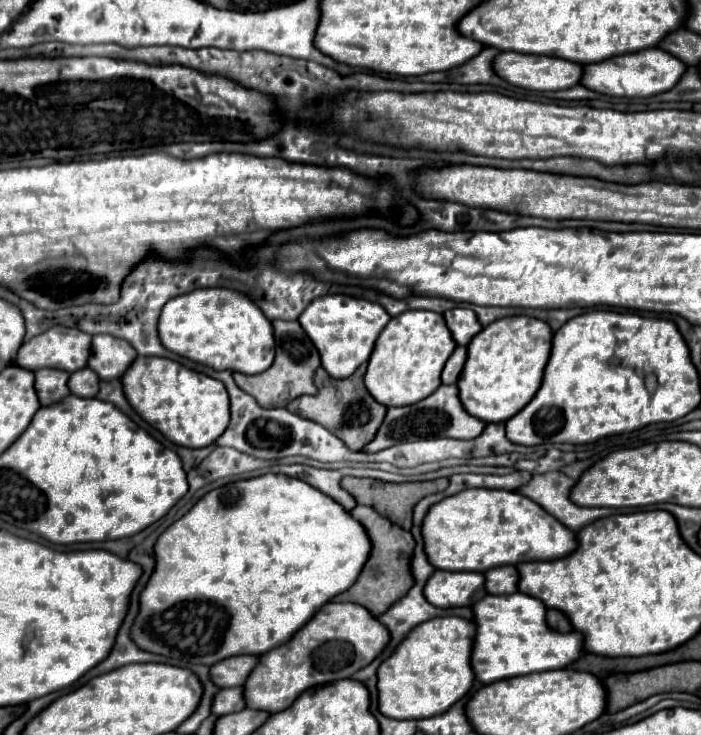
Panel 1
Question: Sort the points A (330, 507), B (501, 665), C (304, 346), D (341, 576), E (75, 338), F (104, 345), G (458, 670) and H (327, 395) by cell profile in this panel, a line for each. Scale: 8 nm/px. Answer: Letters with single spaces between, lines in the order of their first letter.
A D
B
C
E
F
G
H

